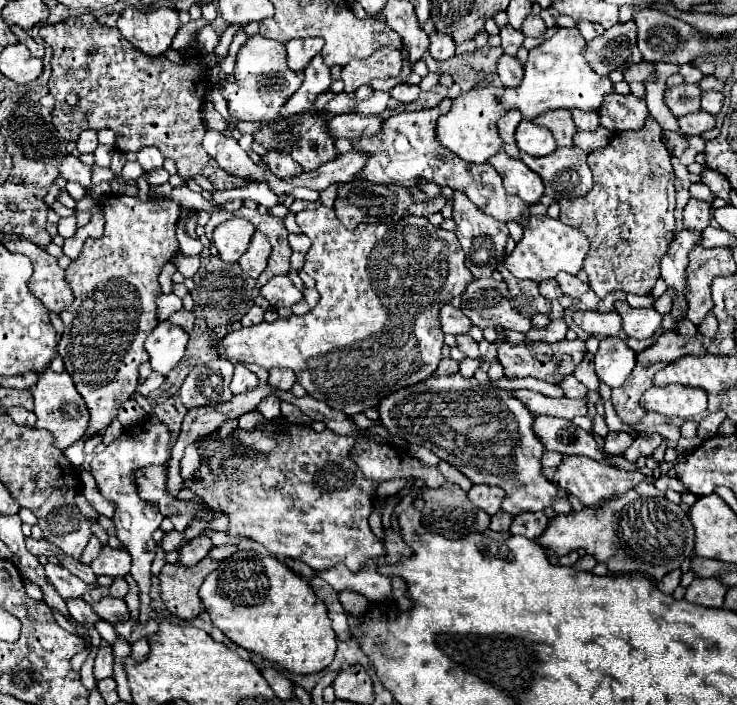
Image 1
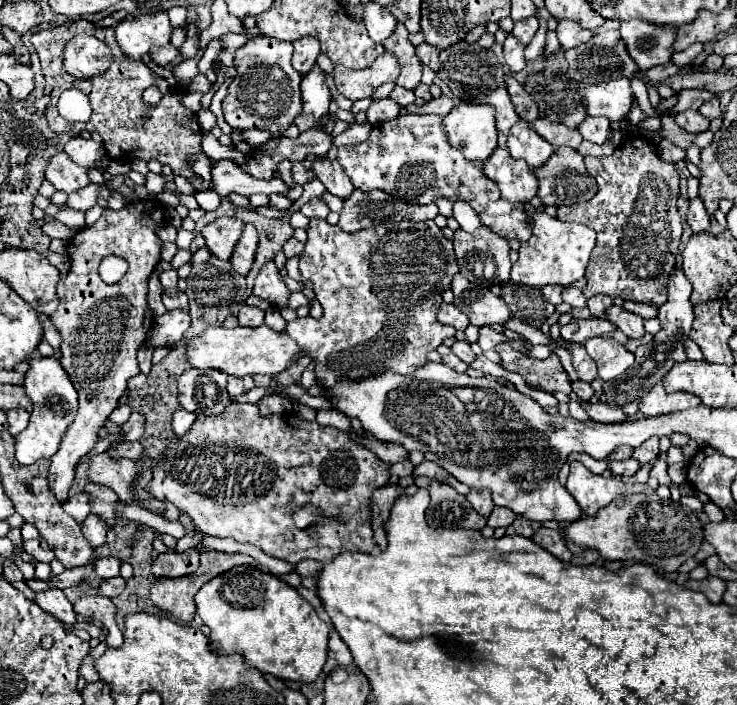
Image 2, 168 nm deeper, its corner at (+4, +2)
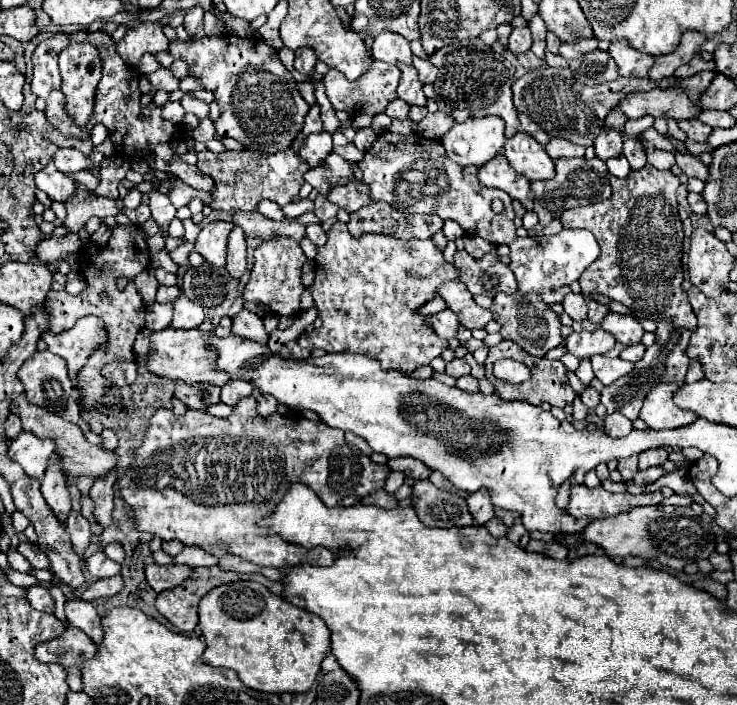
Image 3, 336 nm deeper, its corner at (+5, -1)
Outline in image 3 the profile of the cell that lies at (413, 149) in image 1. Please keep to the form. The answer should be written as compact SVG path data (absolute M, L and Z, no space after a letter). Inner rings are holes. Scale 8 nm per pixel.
M383 131L365 157L359 161L363 181L369 185L369 195L375 201L385 201L405 213L437 213L441 219L457 221L469 235L479 235L493 245L509 245L515 235L515 213L511 197L501 189L487 189L477 179L477 167L461 167L453 163L437 139L427 139L421 133L399 135ZM493 199L501 199L505 209L497 215L491 209Z

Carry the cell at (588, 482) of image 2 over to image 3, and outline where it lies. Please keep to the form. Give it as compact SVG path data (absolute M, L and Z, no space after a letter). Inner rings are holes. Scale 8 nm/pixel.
M571 485L571 499L567 513L573 517L589 517L589 519L605 519L609 515L617 515L621 511L627 511L633 505L655 505L661 503L663 495L661 491L655 493L609 493L599 487L587 487L587 485Z

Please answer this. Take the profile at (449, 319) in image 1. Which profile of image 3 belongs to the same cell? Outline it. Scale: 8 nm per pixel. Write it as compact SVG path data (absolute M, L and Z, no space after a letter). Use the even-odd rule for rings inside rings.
M443 309L439 311L437 315L431 317L431 325L435 329L435 333L443 339L451 339L451 337L457 337L457 331L459 331L459 323L457 323L457 315L453 315L453 311L449 309Z

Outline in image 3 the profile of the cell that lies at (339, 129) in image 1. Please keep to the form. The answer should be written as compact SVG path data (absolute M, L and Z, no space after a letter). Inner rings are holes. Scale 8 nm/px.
M209 149L197 153L199 161L197 167L215 179L215 185L223 191L213 191L213 201L209 207L213 209L239 209L239 211L253 211L261 199L275 201L277 205L289 203L293 197L299 195L299 187L303 185L303 173L309 171L305 163L301 163L301 155L293 149L277 151L273 155L259 155L259 151L223 151L213 153Z

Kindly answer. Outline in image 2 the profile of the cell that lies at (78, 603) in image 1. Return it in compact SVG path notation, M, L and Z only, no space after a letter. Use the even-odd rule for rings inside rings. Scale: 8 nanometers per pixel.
M50 588L50 590L46 590L46 592L38 592L38 594L34 596L34 602L36 602L44 612L48 612L48 614L56 616L58 620L62 620L62 622L66 622L66 624L72 626L72 620L76 618L76 614L72 612L72 604L70 604L70 600L64 596L62 590Z

